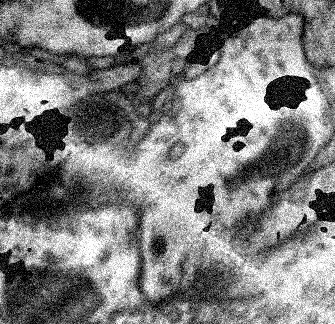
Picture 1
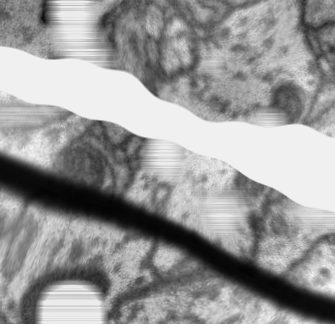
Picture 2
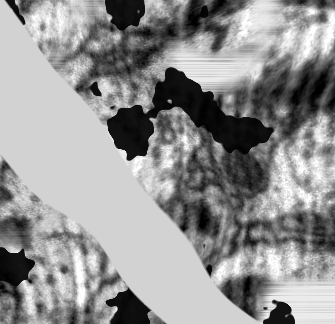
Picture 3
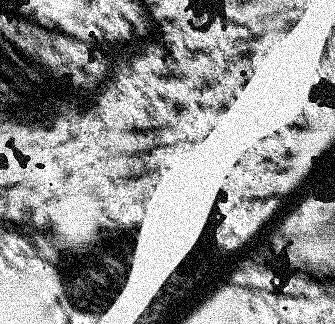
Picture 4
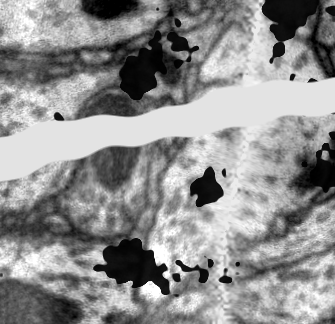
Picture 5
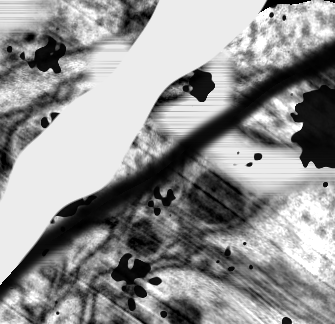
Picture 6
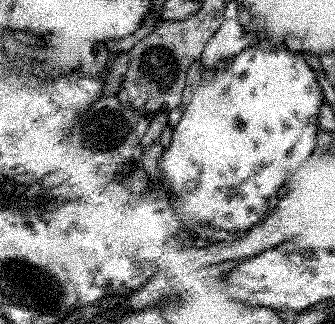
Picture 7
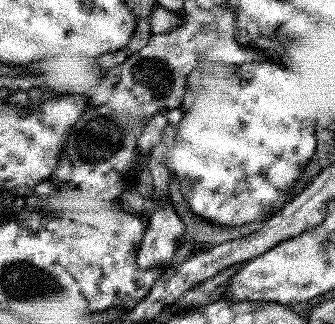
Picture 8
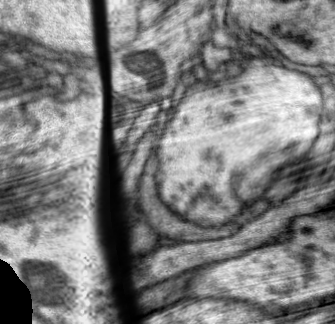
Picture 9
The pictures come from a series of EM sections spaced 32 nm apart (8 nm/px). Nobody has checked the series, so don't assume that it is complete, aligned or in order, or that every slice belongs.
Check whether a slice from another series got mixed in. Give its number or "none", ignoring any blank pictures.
4

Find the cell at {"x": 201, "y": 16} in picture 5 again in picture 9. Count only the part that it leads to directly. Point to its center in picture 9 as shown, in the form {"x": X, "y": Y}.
{"x": 152, "y": 13}

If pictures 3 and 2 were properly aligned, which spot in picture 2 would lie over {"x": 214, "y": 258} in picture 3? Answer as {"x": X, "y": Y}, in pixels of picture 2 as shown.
{"x": 117, "y": 8}

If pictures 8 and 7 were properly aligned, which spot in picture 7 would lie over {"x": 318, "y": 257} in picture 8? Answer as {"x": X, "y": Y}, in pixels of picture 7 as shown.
{"x": 303, "y": 267}

